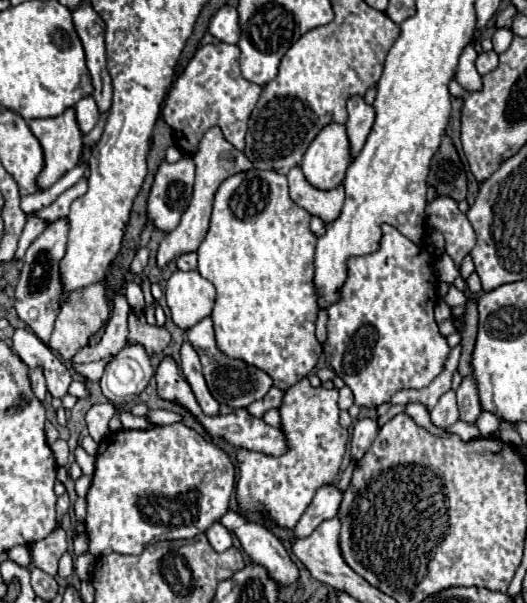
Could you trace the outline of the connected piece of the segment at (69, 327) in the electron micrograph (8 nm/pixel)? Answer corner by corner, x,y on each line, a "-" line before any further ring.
105,281
91,285
89,289
85,289
85,293
73,293
73,301
69,301
69,305
63,305
57,315
55,329
49,339
49,347
55,353
59,353
61,359
71,361
73,355
77,355
83,347
89,345
89,339
105,325
109,315
111,315
111,301
107,297
107,283

